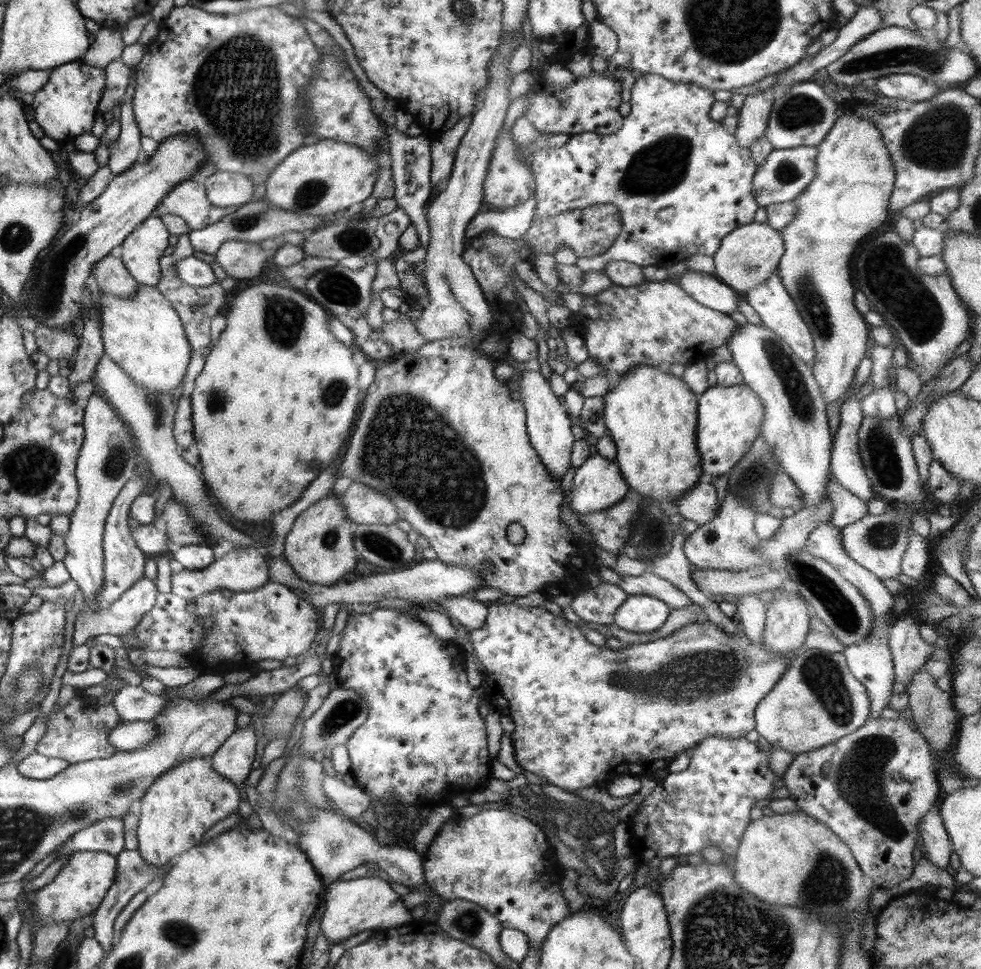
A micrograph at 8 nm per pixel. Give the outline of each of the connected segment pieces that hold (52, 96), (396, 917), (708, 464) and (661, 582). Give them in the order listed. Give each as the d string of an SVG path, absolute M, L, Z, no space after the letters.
M83 59L61 64L51 69L44 87L34 93L31 104L38 126L59 144L72 143L74 138L92 132L99 120L98 105L105 91L106 74L103 68L90 66Z
M362 877L352 880L335 880L324 890L325 911L321 930L329 943L340 943L343 939L365 930L402 928L413 919L410 910L390 884L380 877Z
M744 382L736 386L709 386L698 397L697 449L703 475L727 475L760 433L764 416L762 401Z
M646 572L640 576L620 577L622 581L618 586L629 595L653 596L665 602L672 610L687 607L692 603L678 587L659 575Z

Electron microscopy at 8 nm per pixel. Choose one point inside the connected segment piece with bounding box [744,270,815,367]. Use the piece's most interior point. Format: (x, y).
(777, 311)

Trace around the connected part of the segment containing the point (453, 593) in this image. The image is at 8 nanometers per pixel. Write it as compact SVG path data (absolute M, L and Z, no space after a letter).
M283 556L270 558L269 580L275 580L289 589L299 593L305 598L316 610L326 608L328 604L347 603L354 604L372 604L384 598L401 598L411 600L423 606L433 606L436 602L447 597L457 597L468 592L469 590L483 586L483 580L473 568L458 567L442 563L440 560L423 560L417 562L413 568L404 569L400 572L388 572L388 574L377 574L374 576L364 576L362 580L343 581L340 580L330 586L322 586L307 583L305 580L299 579L298 575L288 566Z

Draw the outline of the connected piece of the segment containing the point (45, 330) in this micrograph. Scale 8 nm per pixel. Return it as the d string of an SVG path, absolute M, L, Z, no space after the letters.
M40 326L33 333L37 350L52 360L74 358L79 351L80 340L73 331Z

